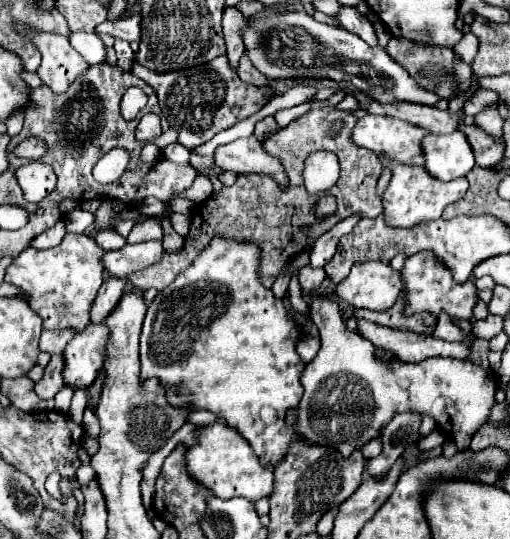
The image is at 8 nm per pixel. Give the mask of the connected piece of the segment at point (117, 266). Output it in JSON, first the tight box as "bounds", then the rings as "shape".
{"bounds":[100,240,164,276],"shape":[[[150,240],[150,242],[140,242],[140,244],[126,244],[120,250],[104,252],[100,262],[114,276],[128,276],[128,274],[160,260],[162,252],[164,252],[164,248],[162,248],[160,240]]]}

